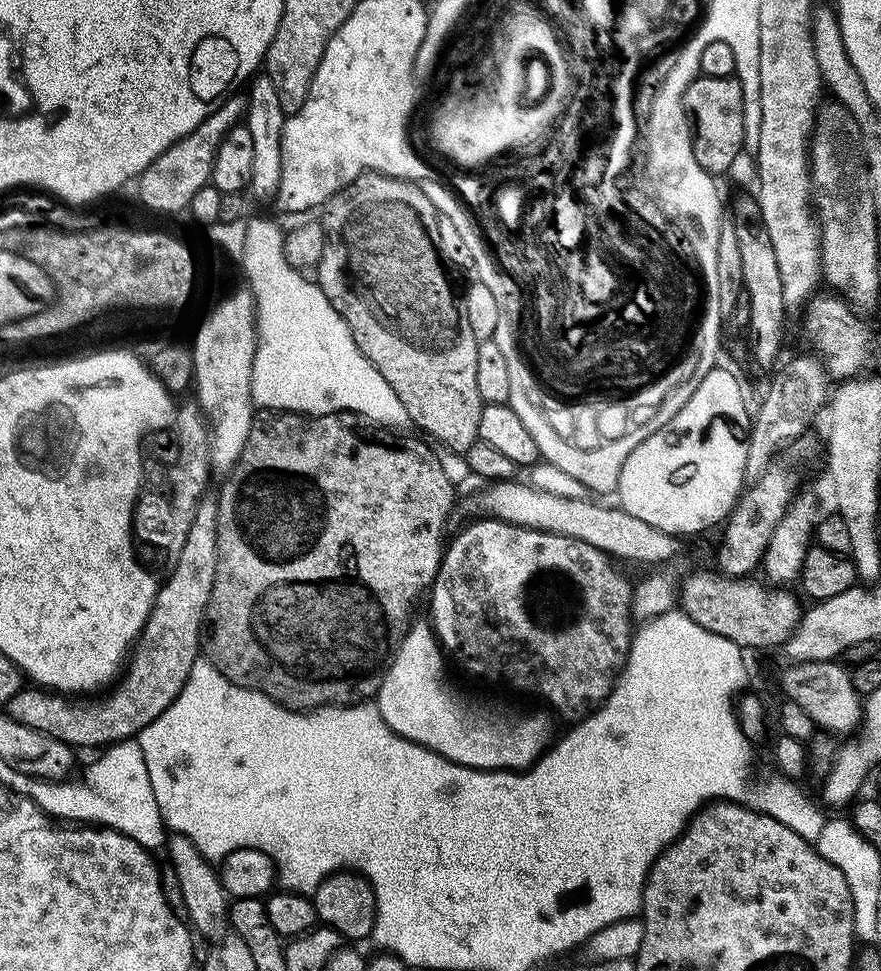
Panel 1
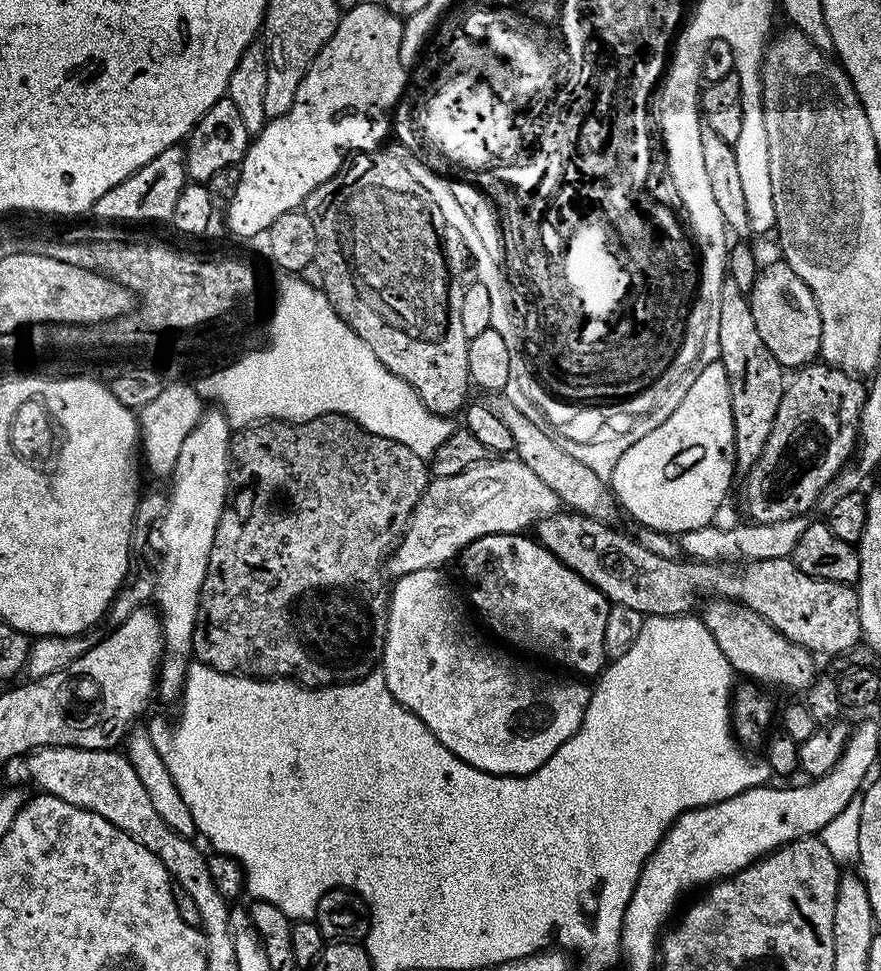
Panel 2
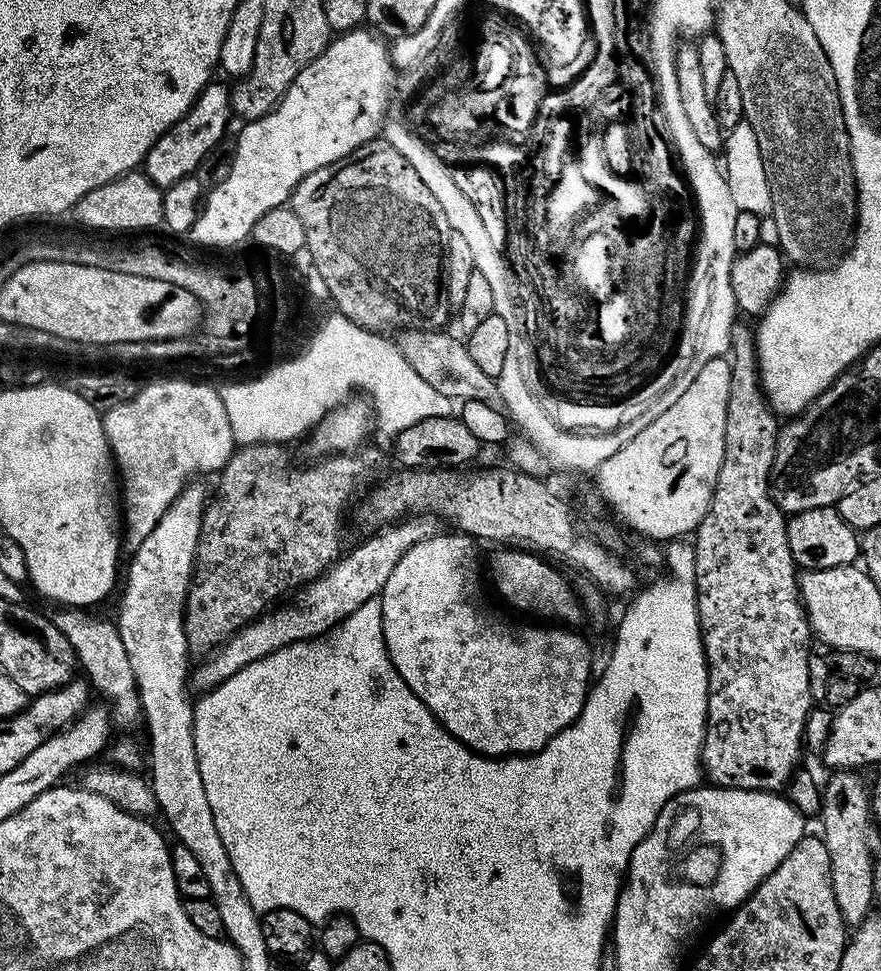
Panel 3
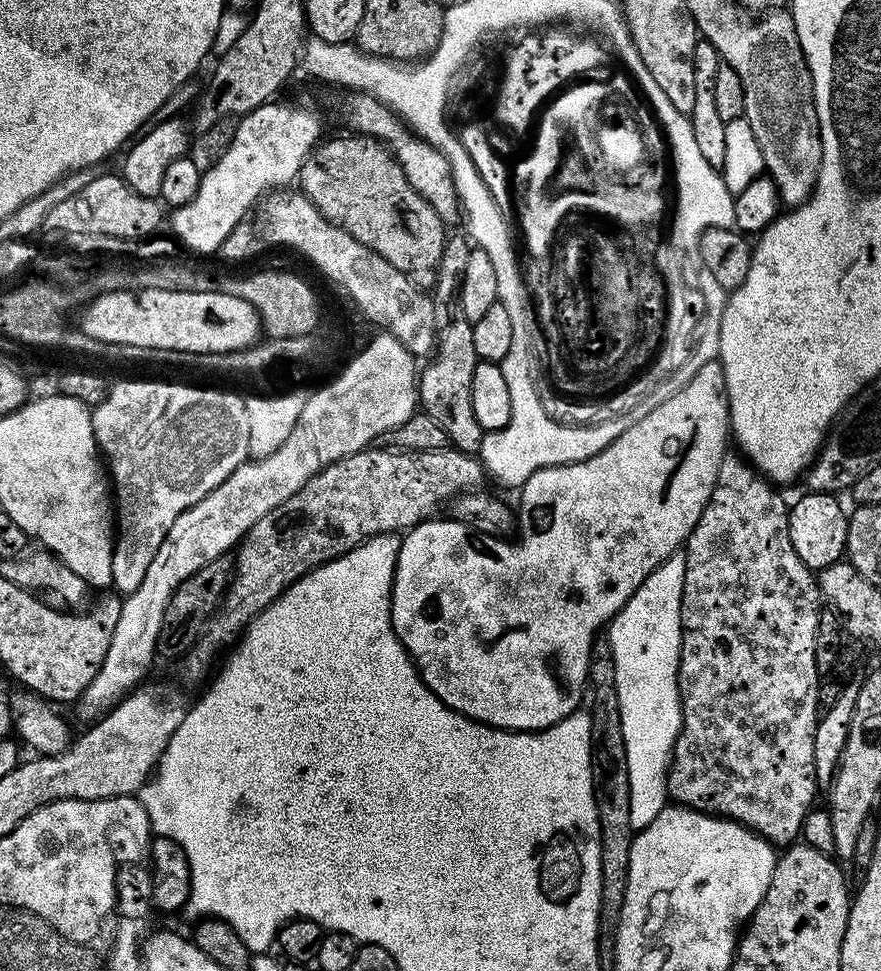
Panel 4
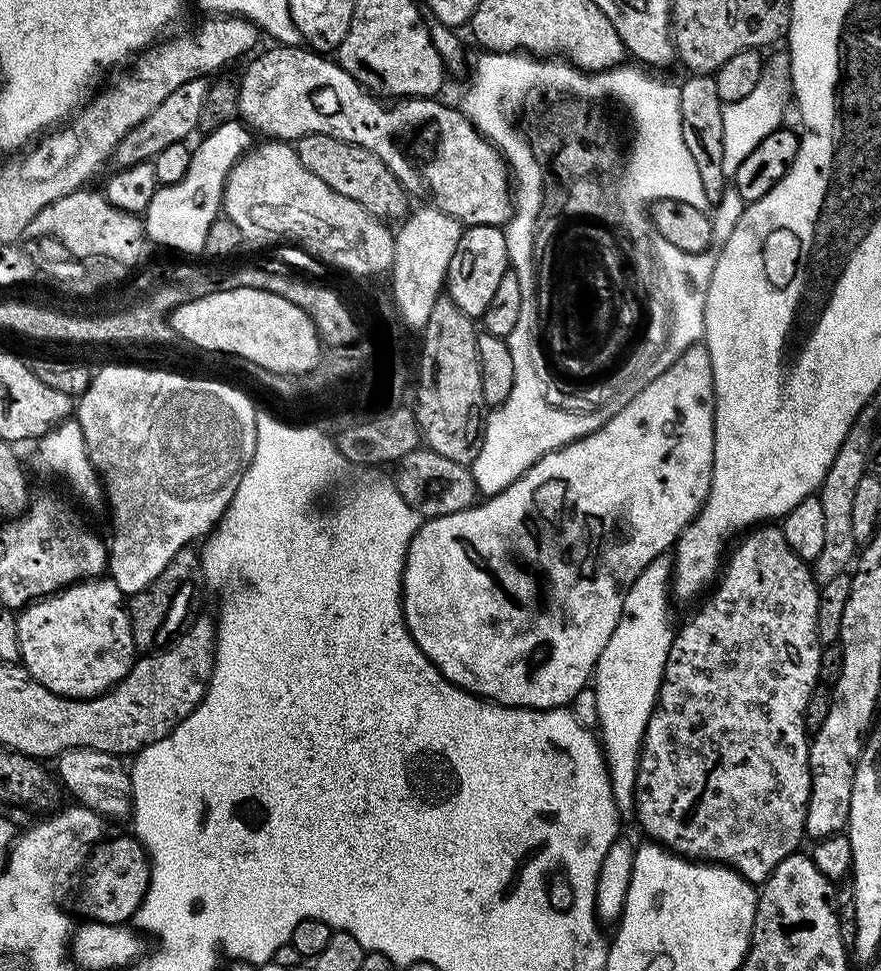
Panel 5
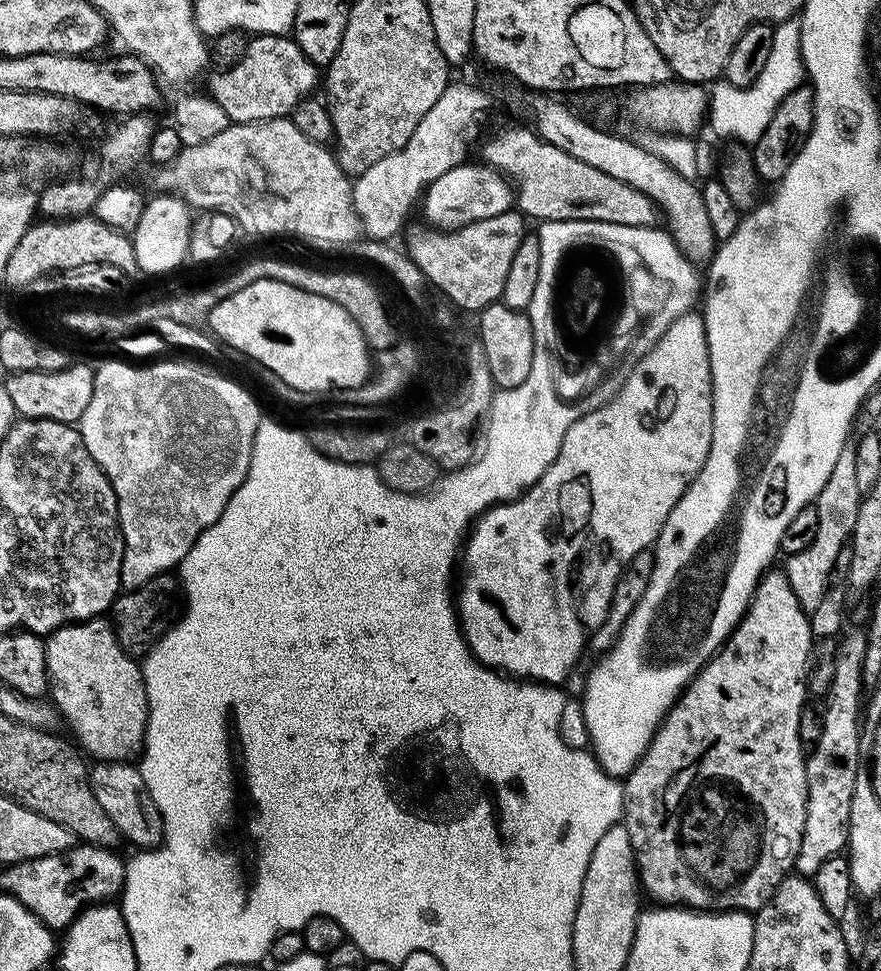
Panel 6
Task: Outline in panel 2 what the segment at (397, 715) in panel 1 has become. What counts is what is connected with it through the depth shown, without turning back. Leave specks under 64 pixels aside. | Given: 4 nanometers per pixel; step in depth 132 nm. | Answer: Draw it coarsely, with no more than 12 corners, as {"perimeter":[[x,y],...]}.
{"perimeter":[[440,568],[391,585],[390,694],[462,762],[529,776],[592,688],[468,632]]}

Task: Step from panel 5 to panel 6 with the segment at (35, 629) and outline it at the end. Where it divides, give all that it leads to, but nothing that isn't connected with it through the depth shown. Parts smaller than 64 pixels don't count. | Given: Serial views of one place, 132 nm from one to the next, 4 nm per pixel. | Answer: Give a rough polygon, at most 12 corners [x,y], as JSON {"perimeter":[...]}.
{"perimeter":[[107,619],[46,640],[51,703],[93,761],[143,753],[141,665]]}

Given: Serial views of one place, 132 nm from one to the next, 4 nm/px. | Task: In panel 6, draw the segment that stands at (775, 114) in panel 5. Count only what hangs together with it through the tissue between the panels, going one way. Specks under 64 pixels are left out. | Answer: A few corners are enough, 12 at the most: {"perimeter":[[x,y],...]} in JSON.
{"perimeter":[[799,19],[777,23],[762,74],[708,93],[707,127],[756,144],[805,76]]}

